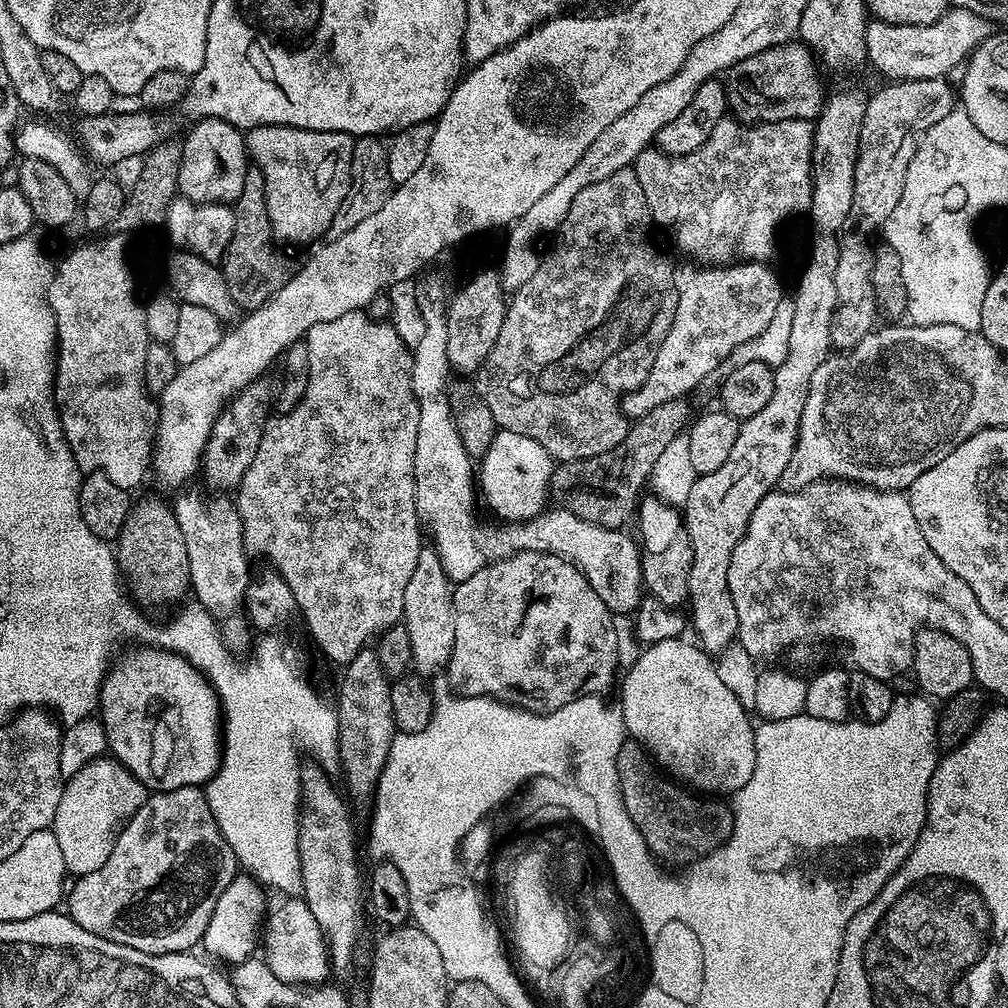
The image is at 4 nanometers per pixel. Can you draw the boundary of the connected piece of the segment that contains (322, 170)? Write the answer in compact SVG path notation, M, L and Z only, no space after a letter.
M260 124L246 132L246 143L251 163L262 174L266 210L270 214L272 231L277 237L292 244L308 244L328 236L330 222L334 214L345 207L352 185L352 145L353 137L345 132L319 132L305 128L292 128L288 124Z

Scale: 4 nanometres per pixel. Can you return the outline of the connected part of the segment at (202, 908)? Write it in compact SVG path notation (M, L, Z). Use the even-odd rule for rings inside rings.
M203 787L152 792L118 834L110 858L94 874L79 877L73 888L71 885L66 896L66 912L82 930L146 954L188 952L203 941L218 898L237 875L236 855L210 810Z

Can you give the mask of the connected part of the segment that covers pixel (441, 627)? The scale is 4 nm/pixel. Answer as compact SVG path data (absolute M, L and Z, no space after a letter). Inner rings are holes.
M432 546L421 547L418 563L414 565L414 574L410 574L410 582L406 582L404 595L404 614L402 622L406 626L406 634L410 634L410 650L415 671L429 674L447 669L448 659L452 656L454 646L454 602L452 593L454 584L449 580L442 568L442 561Z

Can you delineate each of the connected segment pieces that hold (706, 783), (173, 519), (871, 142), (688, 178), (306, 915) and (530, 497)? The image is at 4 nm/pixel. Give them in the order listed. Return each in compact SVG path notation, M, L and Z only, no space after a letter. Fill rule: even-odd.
M677 638L659 641L656 644L649 644L643 649L645 652L633 662L632 669L625 674L624 685L620 688L618 707L622 715L624 715L624 730L635 743L647 749L651 759L655 761L665 773L671 774L677 781L685 780L685 782L680 782L687 785L689 789L695 790L700 794L720 794L716 792L735 794L742 786L746 786L746 782L750 782L750 774L754 774L754 762L756 761L756 751L754 750L754 738L756 737L754 720L750 715L749 709L744 708L742 702L738 702L738 698L734 698L734 694L730 694L730 690L723 684L722 678L718 678L716 660L713 659L709 653L705 652L704 649L700 647L699 643L691 643L692 644L687 644L687 642L684 641L684 638Z
M146 496L133 503L117 536L114 551L132 598L143 607L168 604L189 593L191 580L186 538L175 511L160 499Z
M944 78L888 82L885 83L885 88L880 88L873 96L867 97L858 146L858 162L854 170L854 202L850 206L848 220L844 223L847 228L876 234L883 229L886 218L894 214L894 206L898 206L900 188L904 184L904 172L910 166L922 138L930 130L930 126L934 126L934 122L942 122L942 118L946 118L946 114L950 114L957 107L957 93L952 93L947 82Z
M725 118L718 122L718 126L714 126L714 134L710 134L710 138L706 142L702 142L702 146L698 150L694 150L690 154L685 156L668 156L665 152L660 151L655 146L649 146L645 148L642 154L638 154L636 163L634 165L636 169L636 177L638 182L642 182L642 194L646 194L646 202L648 203L648 209L652 212L652 223L657 229L665 228L666 231L672 235L672 240L685 252L688 256L693 256L696 260L701 260L699 263L704 266L727 266L733 262L768 262L771 261L771 256L776 252L776 232L780 232L784 228L784 223L787 220L792 220L795 216L803 217L812 208L812 147L814 146L814 134L816 129L813 121L810 120L783 120L782 122L774 122L773 124L753 124L751 126L735 119Z
M288 898L285 904L274 907L267 913L266 923L262 928L262 956L270 970L286 983L294 985L323 985L330 976L328 959L328 943L324 940L324 931L318 926L314 914L310 914L310 906L302 898Z
M497 431L492 439L490 450L478 464L478 492L492 507L496 516L504 522L534 519L545 511L548 500L548 487L554 484L554 461L542 445L533 438L522 437L505 431Z

